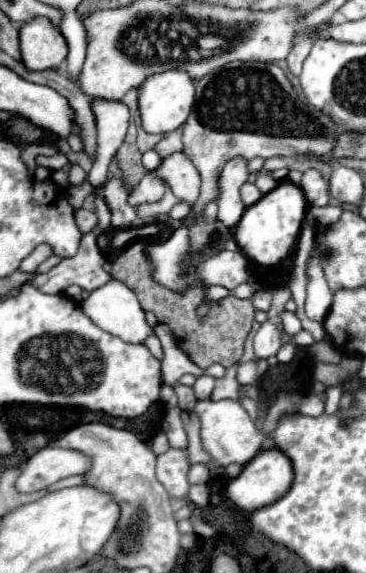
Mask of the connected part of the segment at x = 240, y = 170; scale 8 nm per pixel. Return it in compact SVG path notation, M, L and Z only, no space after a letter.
M241 157L231 159L219 175L219 181L217 181L219 215L217 219L227 227L235 227L247 209L241 199L241 185L247 181L247 177L249 177L247 161Z

